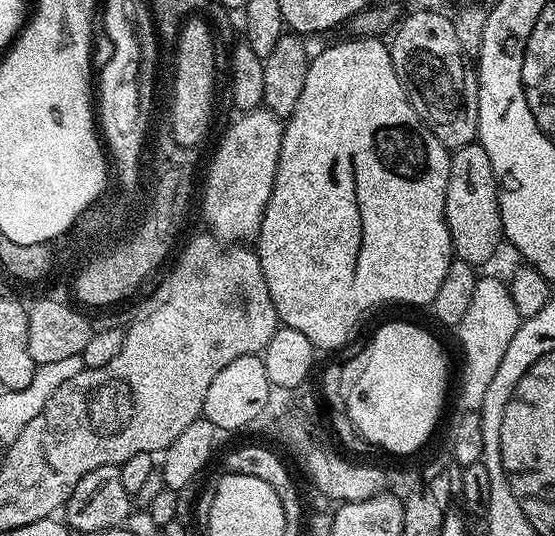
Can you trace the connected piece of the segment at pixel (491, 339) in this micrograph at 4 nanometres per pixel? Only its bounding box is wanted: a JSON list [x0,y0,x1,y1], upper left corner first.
[457,278,520,410]

